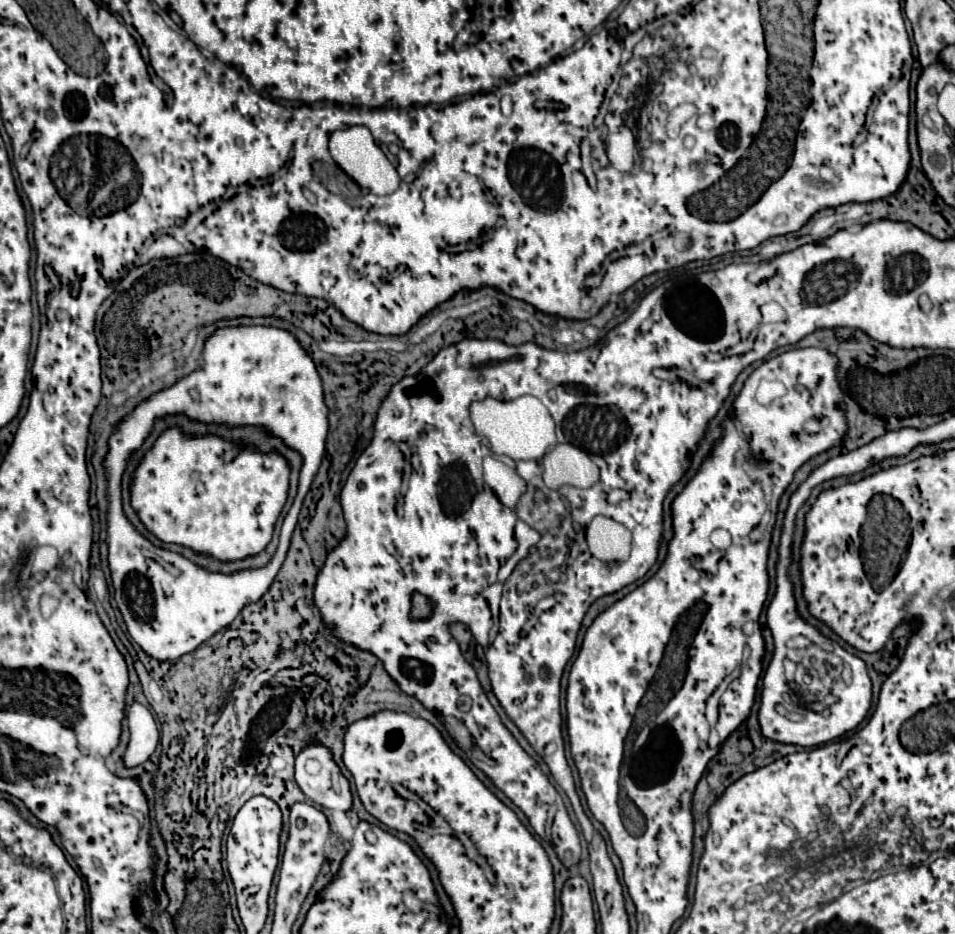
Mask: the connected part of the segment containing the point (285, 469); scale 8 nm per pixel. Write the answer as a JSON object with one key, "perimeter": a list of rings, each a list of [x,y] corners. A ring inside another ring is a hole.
{"perimeter":[[[181,427],[165,429],[153,447],[143,455],[131,481],[131,507],[141,523],[163,543],[175,543],[193,549],[195,553],[209,555],[221,563],[239,561],[259,555],[271,541],[275,521],[283,511],[289,495],[289,461],[277,453],[261,453],[253,445],[237,447],[237,455],[225,463],[223,453],[233,449],[233,443],[219,435],[187,435]]]}

